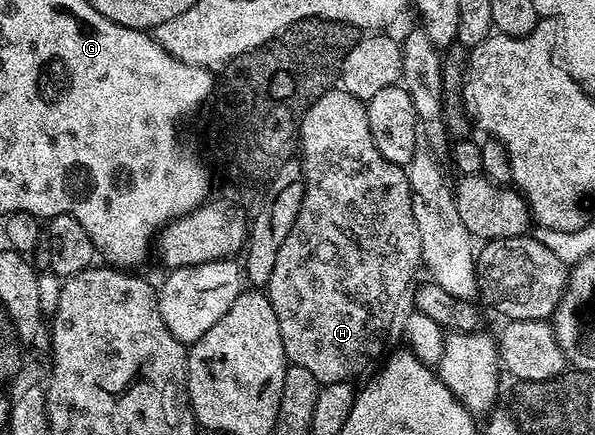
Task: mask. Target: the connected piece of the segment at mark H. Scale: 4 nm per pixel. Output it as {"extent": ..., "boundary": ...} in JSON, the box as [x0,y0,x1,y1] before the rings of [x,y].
{"extent":[268,88,422,386],"boundary":[[[332,88],[302,121],[305,130],[300,135],[300,160],[306,194],[296,223],[276,254],[268,296],[272,311],[276,311],[276,323],[280,323],[287,362],[308,367],[323,386],[350,381],[369,361],[383,356],[386,332],[406,288],[407,293],[411,288],[414,272],[422,265],[422,244],[416,215],[412,215],[406,169],[380,155],[368,127],[365,104],[346,89]]]}

